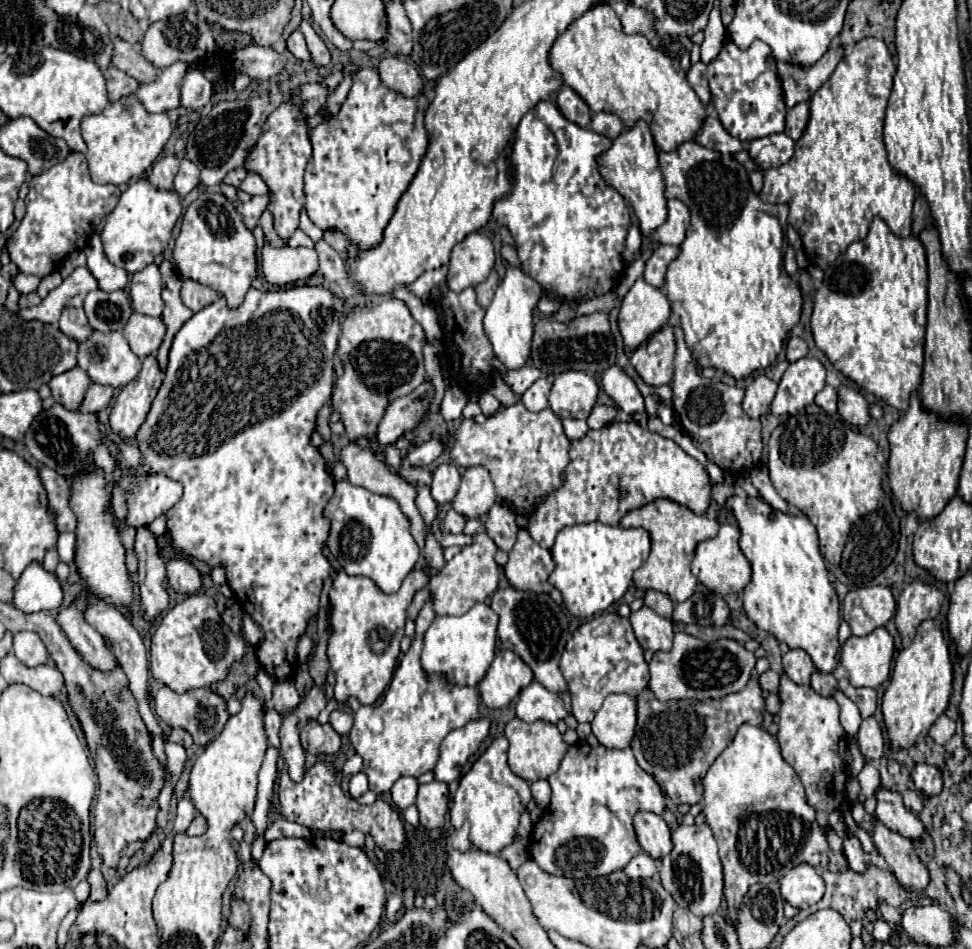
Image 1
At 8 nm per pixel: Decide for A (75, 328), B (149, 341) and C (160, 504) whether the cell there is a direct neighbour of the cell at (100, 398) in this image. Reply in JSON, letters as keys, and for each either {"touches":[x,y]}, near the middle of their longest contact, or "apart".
{"A":"apart","B":"apart","C":"apart"}

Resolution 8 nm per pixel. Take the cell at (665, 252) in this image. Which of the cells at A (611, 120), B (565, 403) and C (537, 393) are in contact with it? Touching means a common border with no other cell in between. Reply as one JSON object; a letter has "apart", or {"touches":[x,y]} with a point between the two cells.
{"A":"apart","B":"apart","C":"apart"}

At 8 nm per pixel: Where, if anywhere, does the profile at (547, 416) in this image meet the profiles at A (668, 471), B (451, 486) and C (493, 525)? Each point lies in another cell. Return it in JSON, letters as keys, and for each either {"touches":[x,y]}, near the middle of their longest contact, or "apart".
{"A":{"touches":[562,481]},"B":{"touches":[457,465]},"C":{"touches":[507,505]}}

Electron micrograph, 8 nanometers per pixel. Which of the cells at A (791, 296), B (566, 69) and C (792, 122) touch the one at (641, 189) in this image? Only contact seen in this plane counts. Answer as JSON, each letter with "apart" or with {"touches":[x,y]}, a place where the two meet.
{"A":{"touches":[661,173]},"B":{"touches":[651,134]},"C":"apart"}

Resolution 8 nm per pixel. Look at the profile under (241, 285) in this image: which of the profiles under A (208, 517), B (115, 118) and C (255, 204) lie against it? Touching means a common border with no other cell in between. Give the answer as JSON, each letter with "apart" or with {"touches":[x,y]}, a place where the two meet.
{"A":{"touches":[239,304]},"B":"apart","C":{"touches":[244,223]}}

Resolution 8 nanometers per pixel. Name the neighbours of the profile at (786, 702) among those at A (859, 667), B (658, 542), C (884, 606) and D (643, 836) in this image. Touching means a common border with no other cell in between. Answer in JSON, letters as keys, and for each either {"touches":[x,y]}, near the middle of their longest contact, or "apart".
{"A":"apart","B":"apart","C":"apart","D":"apart"}

